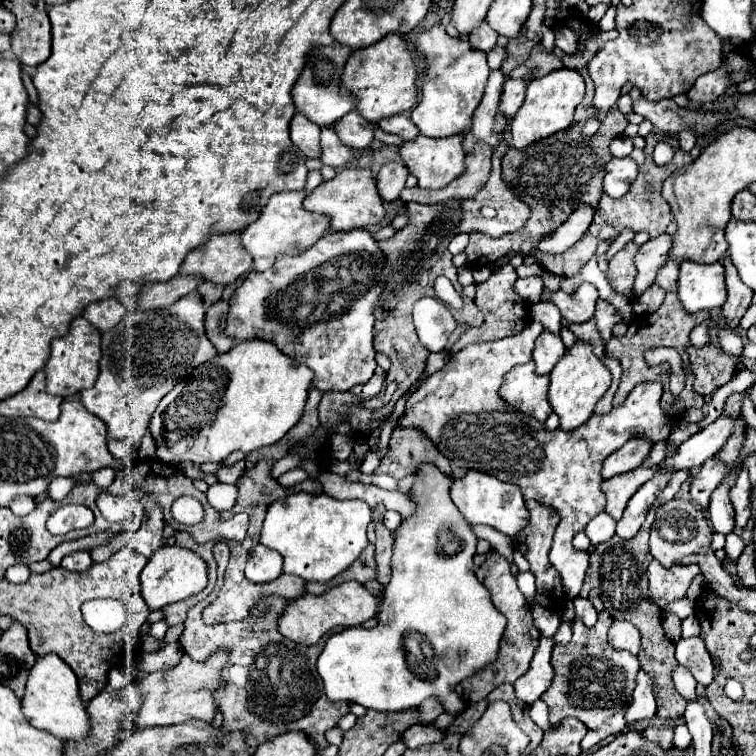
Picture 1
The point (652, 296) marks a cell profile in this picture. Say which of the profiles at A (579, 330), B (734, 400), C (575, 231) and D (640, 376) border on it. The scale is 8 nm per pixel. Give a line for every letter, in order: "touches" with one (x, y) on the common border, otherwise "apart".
A: apart
B: apart
C: apart
D: touches (656, 310)

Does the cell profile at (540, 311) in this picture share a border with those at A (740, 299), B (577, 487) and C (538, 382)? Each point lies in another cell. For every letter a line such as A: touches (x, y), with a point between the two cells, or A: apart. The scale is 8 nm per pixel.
A: apart
B: touches (539, 322)
C: apart

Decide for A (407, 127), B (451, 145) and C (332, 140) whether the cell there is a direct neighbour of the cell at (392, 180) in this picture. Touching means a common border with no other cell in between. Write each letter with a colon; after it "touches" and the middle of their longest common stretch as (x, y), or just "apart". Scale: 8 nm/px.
A: apart
B: touches (405, 166)
C: apart

